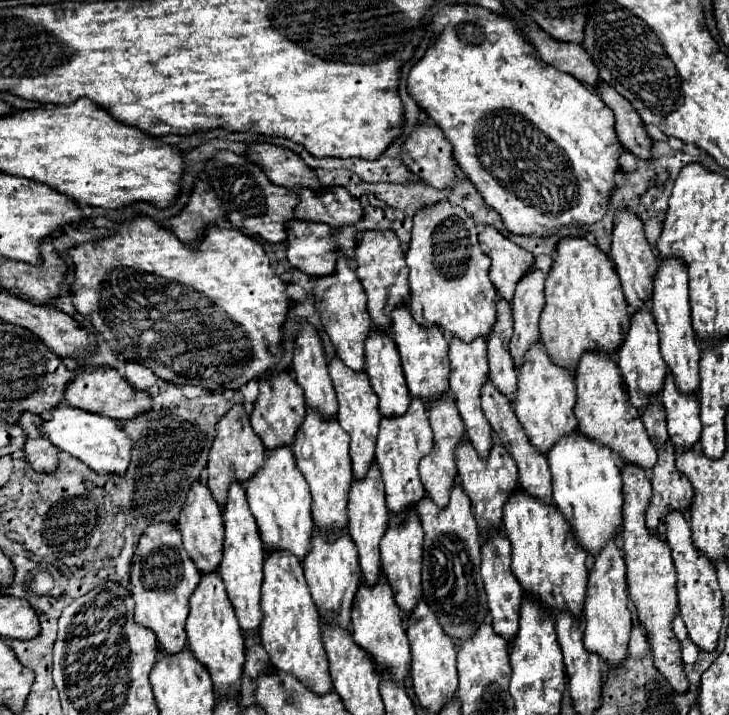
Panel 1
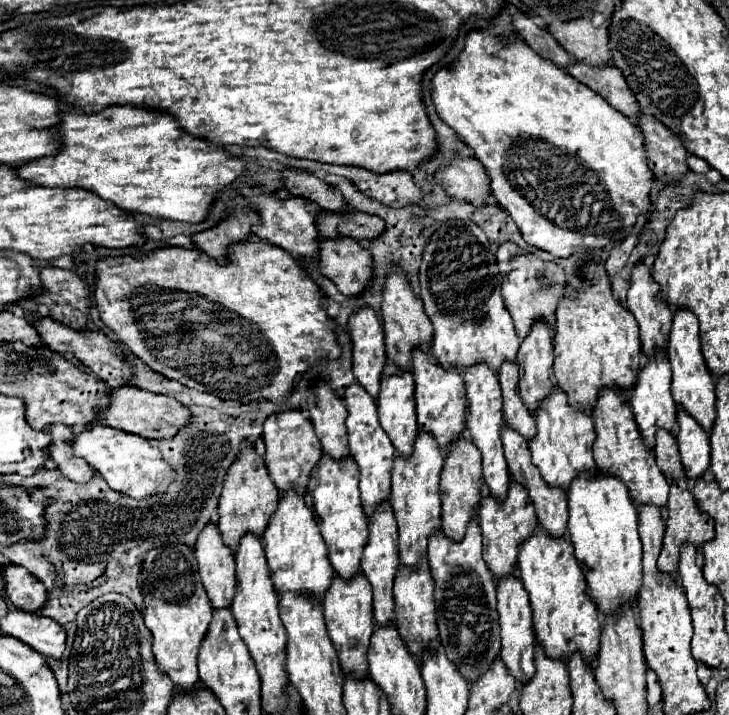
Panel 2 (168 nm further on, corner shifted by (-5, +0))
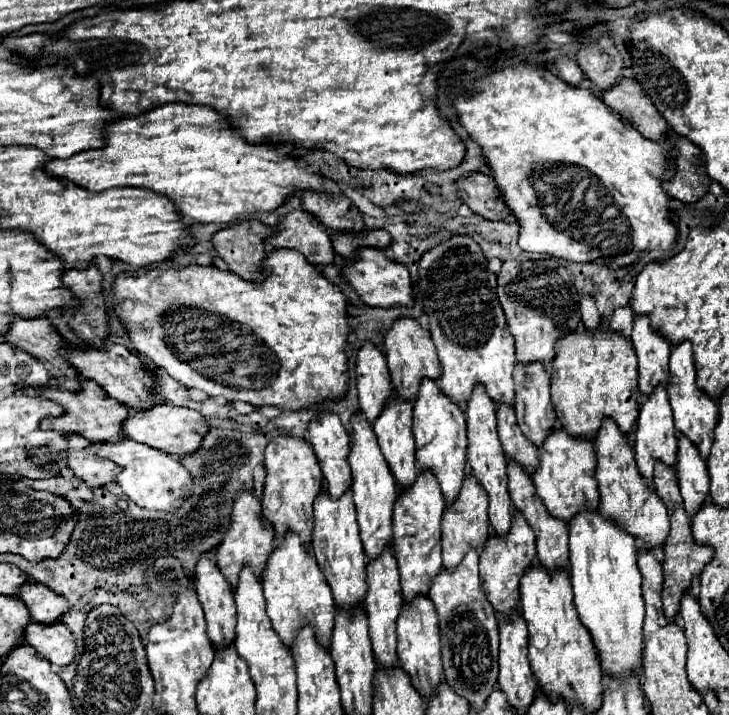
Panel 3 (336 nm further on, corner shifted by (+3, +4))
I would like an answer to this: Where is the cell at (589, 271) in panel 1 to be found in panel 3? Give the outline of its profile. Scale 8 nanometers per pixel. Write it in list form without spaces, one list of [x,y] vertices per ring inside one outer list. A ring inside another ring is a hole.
[[[580,329],[560,339],[556,361],[552,361],[552,403],[560,427],[570,437],[594,441],[604,417],[610,417],[628,435],[636,427],[638,397],[636,353],[624,335],[606,329],[592,333]]]

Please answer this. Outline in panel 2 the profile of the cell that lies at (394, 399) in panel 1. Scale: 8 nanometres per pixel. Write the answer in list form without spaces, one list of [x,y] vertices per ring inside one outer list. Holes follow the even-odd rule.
[[[398,371],[394,375],[382,375],[380,393],[378,393],[378,417],[382,429],[388,433],[392,445],[400,455],[408,455],[412,451],[412,439],[416,439],[416,409],[414,409],[414,379],[410,371]]]

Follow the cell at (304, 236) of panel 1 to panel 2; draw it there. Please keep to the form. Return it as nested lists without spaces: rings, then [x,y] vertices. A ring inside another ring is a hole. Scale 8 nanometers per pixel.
[[[352,237],[320,239],[318,271],[336,283],[338,291],[344,295],[360,295],[372,277],[372,255]]]

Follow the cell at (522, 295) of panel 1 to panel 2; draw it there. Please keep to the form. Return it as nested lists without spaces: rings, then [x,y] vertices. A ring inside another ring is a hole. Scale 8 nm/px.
[[[544,319],[532,325],[530,333],[520,343],[516,361],[520,365],[520,397],[532,411],[532,403],[536,403],[536,399],[548,391],[548,383],[552,383],[552,331]]]

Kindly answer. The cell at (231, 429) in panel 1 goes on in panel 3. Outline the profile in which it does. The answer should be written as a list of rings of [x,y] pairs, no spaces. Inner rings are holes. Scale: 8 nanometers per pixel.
[[[240,491],[240,495],[236,495],[236,503],[234,503],[234,511],[232,511],[232,525],[228,527],[228,531],[224,535],[224,541],[218,547],[218,551],[216,551],[218,569],[226,577],[226,581],[230,583],[232,589],[236,589],[238,577],[240,577],[240,569],[244,565],[252,567],[254,575],[258,579],[262,579],[266,563],[268,563],[268,555],[274,549],[272,547],[272,539],[274,539],[274,529],[272,529],[272,525],[268,521],[264,523],[260,499],[252,491]]]

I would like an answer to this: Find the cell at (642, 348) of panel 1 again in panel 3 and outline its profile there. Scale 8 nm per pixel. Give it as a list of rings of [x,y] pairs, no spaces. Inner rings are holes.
[[[656,387],[656,391],[648,399],[644,399],[644,405],[640,407],[640,415],[638,415],[638,423],[636,423],[636,439],[634,439],[636,465],[648,487],[652,487],[652,473],[654,473],[656,461],[662,461],[664,465],[674,467],[676,451],[678,451],[678,437],[676,437],[676,429],[674,429],[668,395],[666,395],[664,387]]]

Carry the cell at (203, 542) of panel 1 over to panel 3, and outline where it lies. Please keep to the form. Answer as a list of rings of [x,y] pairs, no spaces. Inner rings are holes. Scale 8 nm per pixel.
[[[206,555],[196,565],[196,593],[206,615],[206,633],[214,647],[228,647],[236,637],[234,595],[220,569]]]

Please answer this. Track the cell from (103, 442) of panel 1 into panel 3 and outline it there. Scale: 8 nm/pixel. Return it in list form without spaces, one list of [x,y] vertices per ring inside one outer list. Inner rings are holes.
[[[124,439],[124,443],[98,443],[98,455],[114,461],[122,471],[116,475],[116,483],[124,489],[126,497],[134,501],[138,507],[152,511],[178,511],[188,497],[192,475],[182,467],[180,459],[174,455],[156,451],[144,443],[136,443],[132,439]]]

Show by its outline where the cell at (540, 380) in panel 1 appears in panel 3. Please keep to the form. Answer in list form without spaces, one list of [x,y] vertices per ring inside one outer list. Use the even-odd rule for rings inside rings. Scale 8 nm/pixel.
[[[556,429],[540,447],[540,465],[532,475],[534,487],[546,507],[546,511],[560,519],[570,521],[578,511],[594,511],[600,503],[598,483],[596,483],[596,455],[594,445],[588,439],[574,439],[566,431]]]

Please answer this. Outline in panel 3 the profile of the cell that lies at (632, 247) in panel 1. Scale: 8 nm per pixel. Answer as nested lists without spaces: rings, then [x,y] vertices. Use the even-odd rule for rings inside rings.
[[[634,317],[632,343],[638,357],[640,393],[648,397],[658,385],[668,383],[670,343],[650,327],[648,317]]]

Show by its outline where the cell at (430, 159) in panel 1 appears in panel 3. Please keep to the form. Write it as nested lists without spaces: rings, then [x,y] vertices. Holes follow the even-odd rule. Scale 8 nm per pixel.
[[[474,173],[458,181],[458,195],[462,201],[484,219],[504,221],[510,215],[508,205],[500,197],[500,191],[492,177],[484,173]]]

